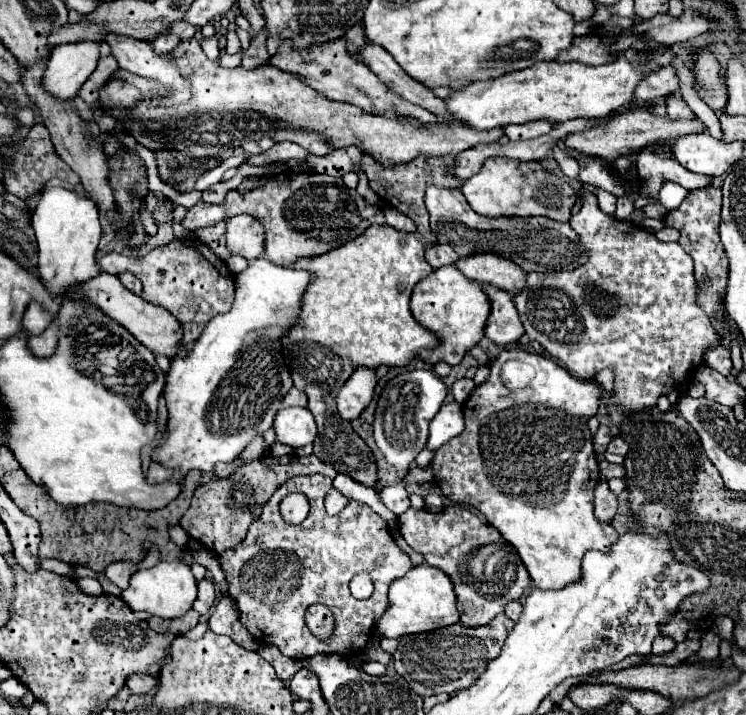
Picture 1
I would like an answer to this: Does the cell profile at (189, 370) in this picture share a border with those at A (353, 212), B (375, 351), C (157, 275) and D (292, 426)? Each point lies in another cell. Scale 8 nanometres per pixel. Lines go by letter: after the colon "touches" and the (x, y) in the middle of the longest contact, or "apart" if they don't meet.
A: touches (273, 262)
B: touches (295, 319)
C: touches (217, 315)
D: touches (275, 417)

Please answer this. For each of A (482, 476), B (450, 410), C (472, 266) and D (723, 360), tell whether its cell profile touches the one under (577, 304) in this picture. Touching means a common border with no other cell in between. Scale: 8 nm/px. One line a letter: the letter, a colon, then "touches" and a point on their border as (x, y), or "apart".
A: touches (568, 370)
B: apart
C: touches (523, 287)
D: touches (705, 351)

